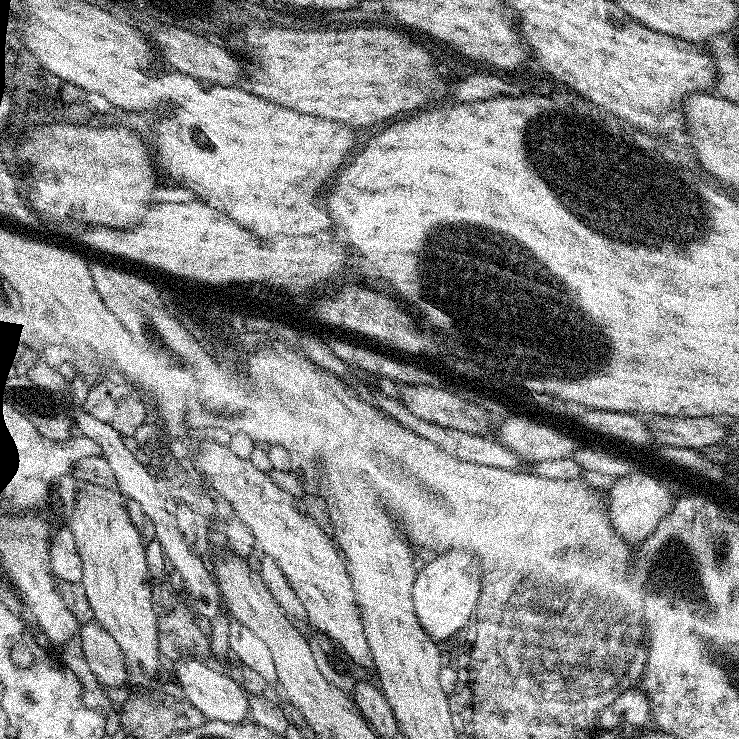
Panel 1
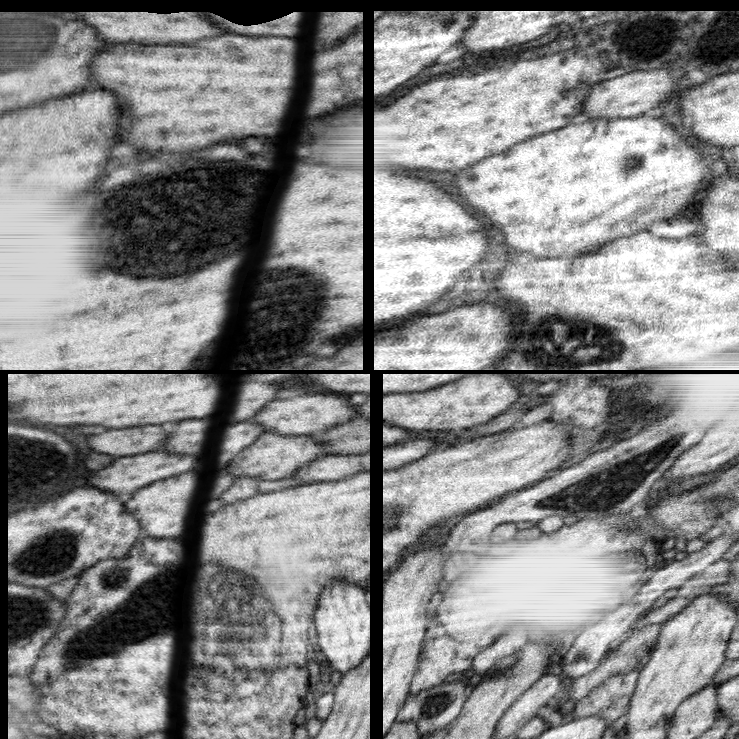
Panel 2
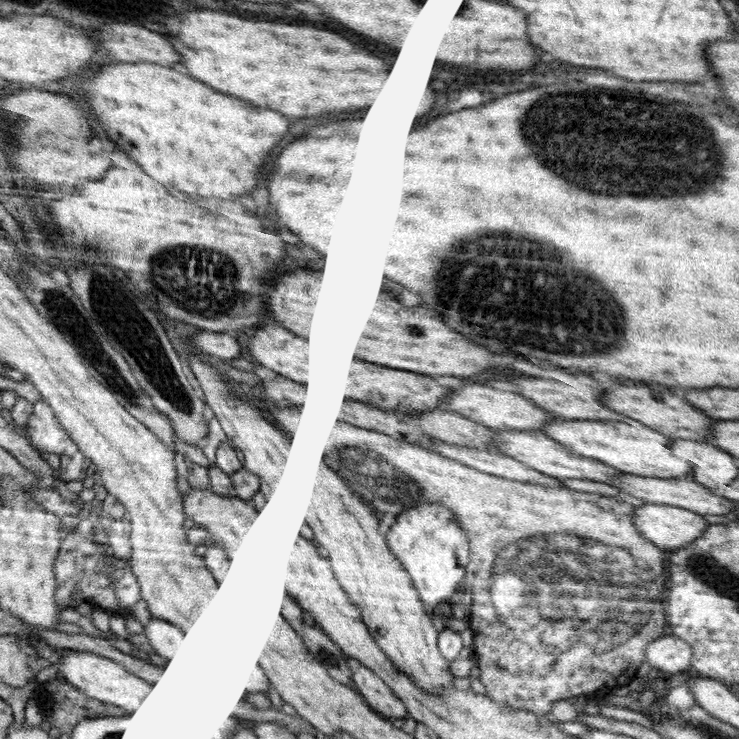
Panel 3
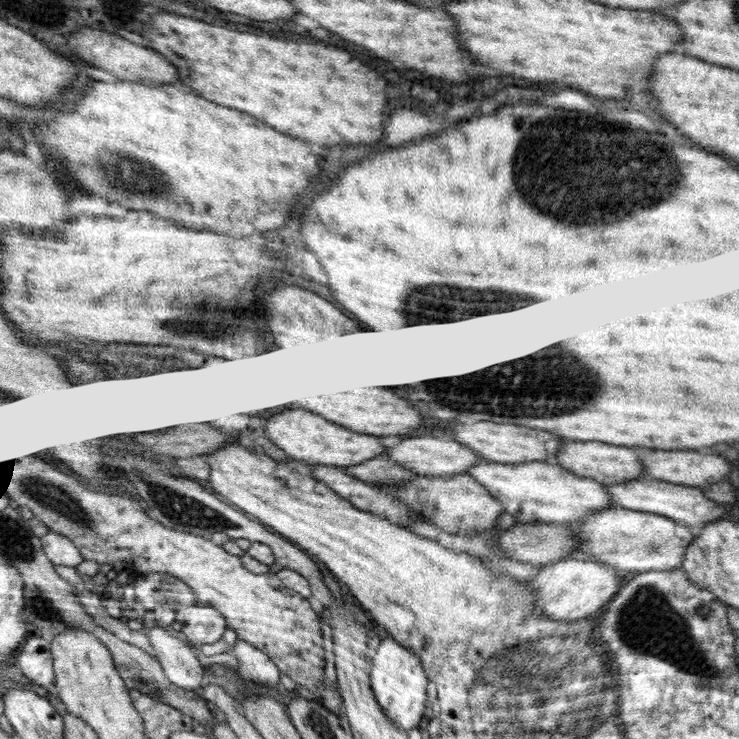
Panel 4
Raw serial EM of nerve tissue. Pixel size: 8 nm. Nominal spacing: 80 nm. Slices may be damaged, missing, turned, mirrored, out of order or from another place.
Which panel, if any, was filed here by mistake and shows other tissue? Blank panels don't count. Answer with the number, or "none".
none

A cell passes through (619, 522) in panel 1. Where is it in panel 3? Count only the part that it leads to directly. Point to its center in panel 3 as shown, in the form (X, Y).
(672, 527)

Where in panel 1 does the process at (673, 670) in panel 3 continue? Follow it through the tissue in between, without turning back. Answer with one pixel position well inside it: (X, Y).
(632, 707)

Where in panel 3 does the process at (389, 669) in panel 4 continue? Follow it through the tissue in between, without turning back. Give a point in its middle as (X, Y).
(431, 546)

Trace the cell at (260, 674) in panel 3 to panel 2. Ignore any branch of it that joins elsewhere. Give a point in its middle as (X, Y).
(547, 687)

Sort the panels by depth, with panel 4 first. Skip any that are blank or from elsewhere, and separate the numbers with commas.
4, 2, 1, 3

